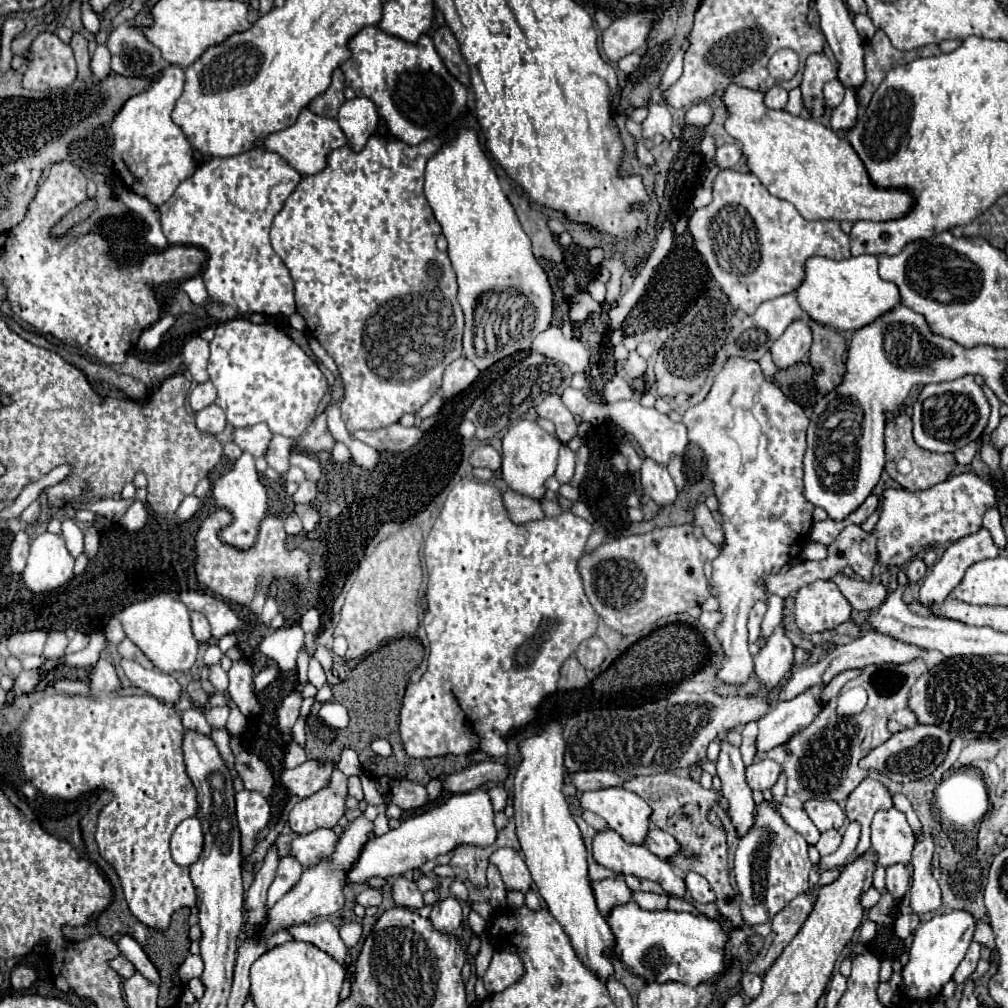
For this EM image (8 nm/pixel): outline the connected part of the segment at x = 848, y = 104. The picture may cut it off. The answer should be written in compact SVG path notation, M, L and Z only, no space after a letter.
M850 89L846 93L844 101L832 111L830 125L832 125L834 131L838 131L838 129L848 131L854 125L854 121L856 121L856 117L858 117L858 105L856 105L856 93L854 91L856 89Z

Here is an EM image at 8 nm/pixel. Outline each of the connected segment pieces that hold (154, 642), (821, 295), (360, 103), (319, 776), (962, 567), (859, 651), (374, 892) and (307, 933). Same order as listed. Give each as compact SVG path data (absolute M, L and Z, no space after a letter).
M170 593L154 595L146 601L122 609L116 617L122 623L126 637L132 639L160 671L164 673L188 671L194 665L198 653L198 641L194 639L190 629L190 611L174 595Z
M858 255L858 257L848 257L842 261L834 261L834 259L826 259L826 257L810 257L806 261L806 279L804 283L798 287L796 291L798 295L798 303L800 307L818 323L824 323L832 329L838 331L854 331L860 329L864 325L870 325L872 321L876 321L876 317L896 309L900 305L900 291L896 289L896 285L892 285L892 281L884 281L878 275L878 259L876 255Z
M354 97L346 101L338 111L338 125L344 131L348 145L360 151L378 127L378 113L374 103L366 97Z
M308 759L306 763L294 769L284 769L278 775L278 781L286 789L286 793L304 799L330 783L332 769L334 769L334 763L330 761L318 765L316 759Z
M980 529L974 535L968 535L968 537L958 539L956 543L952 543L944 551L944 555L932 567L932 571L928 569L928 573L926 573L926 577L924 577L922 585L920 585L920 603L924 607L930 607L932 603L942 603L952 593L952 589L964 579L964 573L966 573L966 569L972 563L982 561L982 559L990 559L990 557L998 557L998 555L1000 555L1000 549L994 545L994 541L992 541L992 537L990 537L990 533L986 529Z
M868 631L866 635L842 645L842 647L836 647L834 651L828 651L818 663L814 665L806 665L806 667L800 667L796 671L792 671L790 679L786 681L786 685L782 687L780 691L780 697L776 697L778 701L788 701L788 699L794 699L796 695L800 695L804 689L816 685L816 683L828 683L834 675L846 671L846 669L854 669L854 667L866 667L866 665L880 665L880 663L892 663L892 665L902 665L902 663L910 663L914 659L918 659L920 655L924 653L924 649L920 649L918 645L908 645L904 641L896 641L894 637L888 637L884 633L876 633L876 631Z
M366 887L364 891L360 891L356 895L356 903L360 903L362 907L372 907L372 905L380 905L382 903L382 895L378 889L372 889L372 887Z
M320 921L320 923L310 923L310 925L296 925L288 929L296 941L304 941L304 943L312 943L318 949L326 951L330 957L334 957L340 965L344 965L344 969L348 969L346 965L346 945L342 943L340 935L338 935L338 927L334 927L332 921Z

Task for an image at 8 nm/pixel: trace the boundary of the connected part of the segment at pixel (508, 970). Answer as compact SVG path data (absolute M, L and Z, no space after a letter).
M496 951L482 977L488 993L500 993L524 975L524 965L516 953Z

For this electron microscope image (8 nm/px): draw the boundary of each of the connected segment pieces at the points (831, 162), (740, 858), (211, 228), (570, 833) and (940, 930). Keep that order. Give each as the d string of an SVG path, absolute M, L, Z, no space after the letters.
M736 83L728 85L722 93L722 103L726 107L726 133L734 137L740 145L742 155L746 157L746 165L750 173L754 173L760 183L774 195L784 201L790 201L804 219L836 219L836 221L888 221L902 217L912 207L912 195L902 189L878 189L872 185L860 157L852 149L846 139L840 139L830 127L816 123L812 119L802 119L790 115L788 111L768 109L764 105L764 91L760 89L746 89Z
M782 773L778 783L772 787L772 801L762 801L756 807L756 817L752 829L740 837L736 859L734 859L734 877L742 895L742 915L748 925L768 923L768 919L778 913L786 903L796 895L808 891L808 871L812 863L808 859L808 843L800 833L786 825L786 821L776 811L776 805L784 799L786 775Z
M254 147L234 157L210 159L160 207L168 243L194 245L208 255L202 279L212 299L204 309L212 317L228 321L252 313L296 313L292 277L270 245L270 225L300 177L280 155Z
M552 721L544 727L544 733L524 739L520 743L520 753L522 761L514 775L514 819L526 865L548 911L570 937L576 955L604 983L614 977L610 949L616 945L616 937L604 915L596 909L596 899L588 879L586 847L562 795L564 739L560 723Z
M962 909L936 915L928 923L922 923L922 927L918 927L914 933L914 941L910 947L910 961L902 971L904 995L908 999L924 999L924 1001L930 1001L936 995L940 995L944 983L952 979L958 963L964 959L966 949L974 937L974 929L976 919Z

